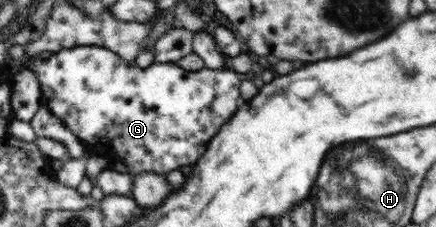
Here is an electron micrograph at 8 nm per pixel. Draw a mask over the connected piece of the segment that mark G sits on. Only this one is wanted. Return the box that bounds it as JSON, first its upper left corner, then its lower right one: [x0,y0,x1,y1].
[28,46,243,175]

